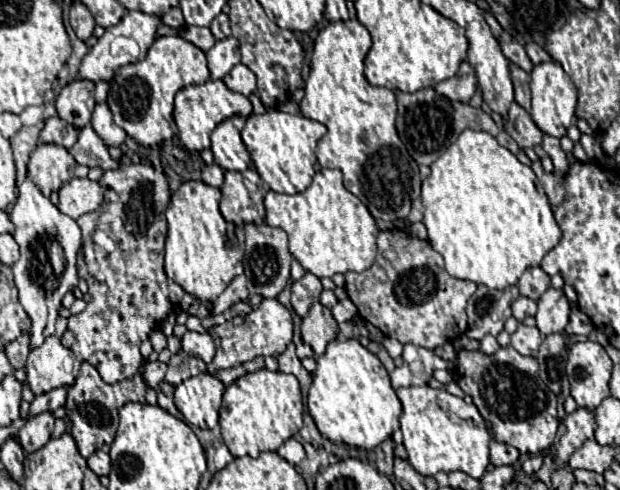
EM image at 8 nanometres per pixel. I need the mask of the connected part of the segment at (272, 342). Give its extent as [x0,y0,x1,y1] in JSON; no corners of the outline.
[208,299,292,375]

